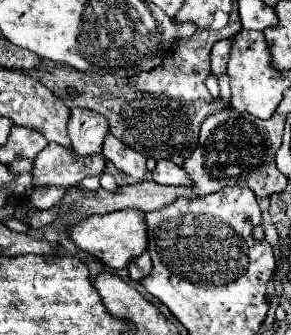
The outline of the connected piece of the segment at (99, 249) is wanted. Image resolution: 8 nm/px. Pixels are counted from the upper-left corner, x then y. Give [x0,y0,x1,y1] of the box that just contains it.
[67,210,147,270]

